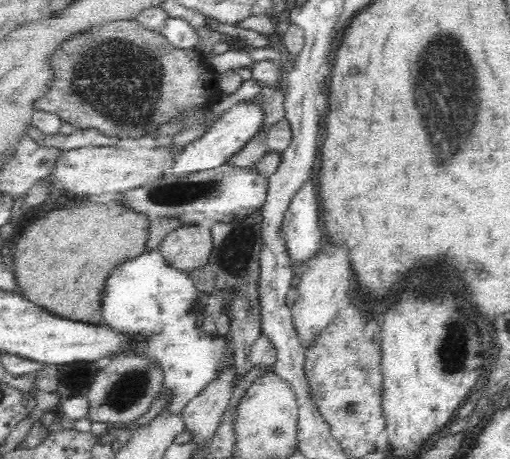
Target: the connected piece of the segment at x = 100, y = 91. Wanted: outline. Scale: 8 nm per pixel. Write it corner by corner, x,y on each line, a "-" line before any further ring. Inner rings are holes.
132,19
104,21
103,46
91,48
91,30
67,36
49,58
51,78
44,92
31,102
34,110
56,114
62,121
71,123
75,129
96,128
116,140
144,141
148,132
163,122
168,122
177,110
187,106
199,106
219,96
218,75
209,71
203,56
195,49
178,49
169,44
156,30
143,28

